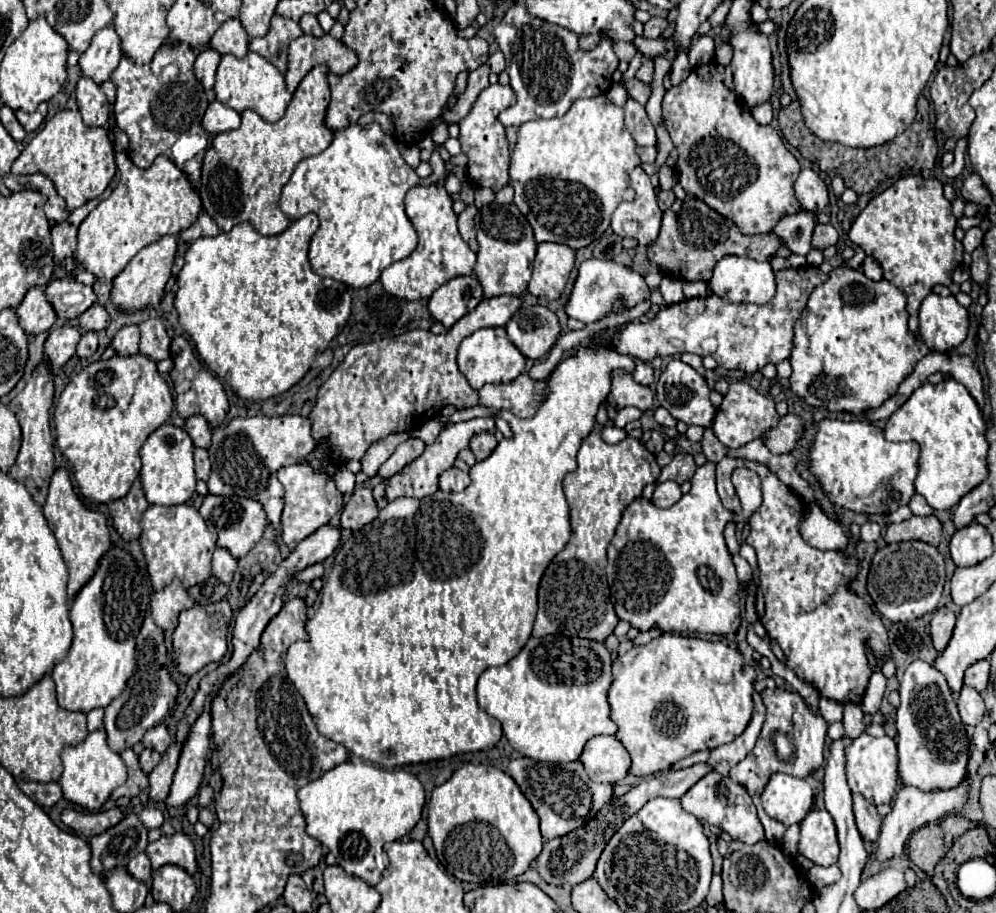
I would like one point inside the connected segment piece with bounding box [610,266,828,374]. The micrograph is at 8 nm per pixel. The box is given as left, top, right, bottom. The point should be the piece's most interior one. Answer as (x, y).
(746, 337)

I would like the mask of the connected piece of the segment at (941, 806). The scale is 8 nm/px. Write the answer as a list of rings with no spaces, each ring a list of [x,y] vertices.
[[[962,780],[960,786],[954,786],[952,790],[932,790],[932,792],[916,790],[914,786],[902,786],[902,790],[896,794],[896,800],[892,804],[892,812],[882,822],[876,858],[878,860],[890,860],[894,856],[900,856],[914,830],[918,830],[930,822],[938,822],[940,818],[944,818],[950,812],[960,812],[966,806],[968,792],[970,792],[968,780]]]

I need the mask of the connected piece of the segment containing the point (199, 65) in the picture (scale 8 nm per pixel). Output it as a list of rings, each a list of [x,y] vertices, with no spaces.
[[[206,48],[198,54],[196,62],[194,62],[194,72],[196,72],[196,78],[202,82],[202,86],[206,90],[214,88],[214,82],[216,82],[216,68],[220,64],[220,54],[212,48]]]

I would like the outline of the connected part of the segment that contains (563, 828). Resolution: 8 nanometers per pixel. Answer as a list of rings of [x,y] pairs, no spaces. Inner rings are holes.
[[[518,758],[510,762],[508,774],[516,780],[524,796],[530,800],[536,814],[540,816],[540,830],[544,840],[564,836],[584,826],[590,820],[590,814],[594,816],[604,804],[612,800],[612,786],[594,784],[586,776],[582,762],[548,764],[548,762],[534,762],[532,758]],[[594,802],[596,802],[596,808],[594,808]]]

